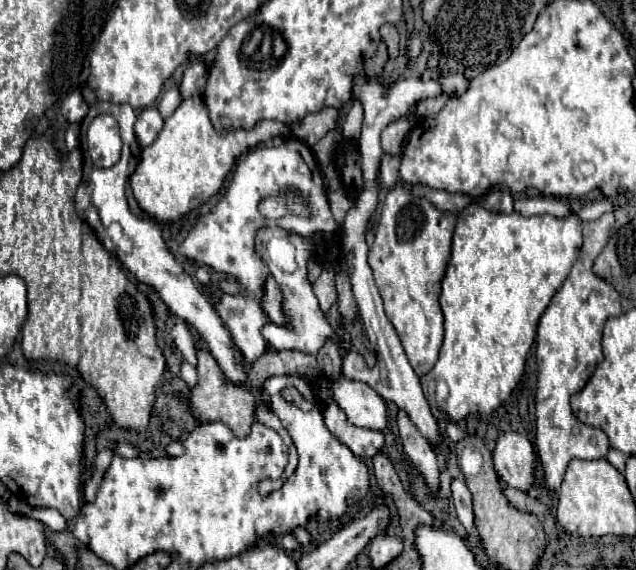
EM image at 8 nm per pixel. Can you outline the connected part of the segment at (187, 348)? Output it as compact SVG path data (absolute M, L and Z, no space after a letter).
M177 321L177 323L171 327L171 337L173 337L177 349L183 353L183 357L185 357L191 365L195 365L195 363L197 363L197 357L195 357L195 341L193 341L193 337L191 337L191 333L189 333L187 323L185 323L185 321Z

